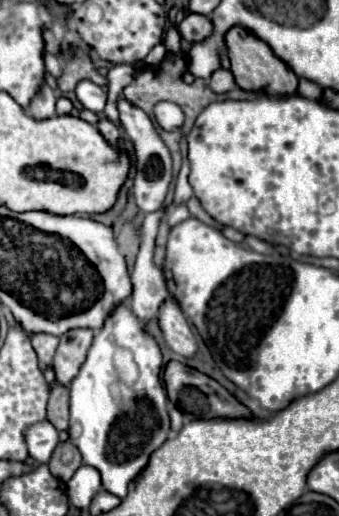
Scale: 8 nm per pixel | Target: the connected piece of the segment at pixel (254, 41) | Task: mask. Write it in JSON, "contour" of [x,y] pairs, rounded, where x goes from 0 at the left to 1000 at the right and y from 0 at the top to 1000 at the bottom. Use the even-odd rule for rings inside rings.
{"contour":[[[687,50],[664,62],[664,93],[681,116],[681,140],[693,147],[693,159],[717,174],[776,174],[788,182],[841,182],[841,186],[870,182],[876,174],[870,140],[835,116],[823,116],[776,78],[764,78],[717,50]]]}

